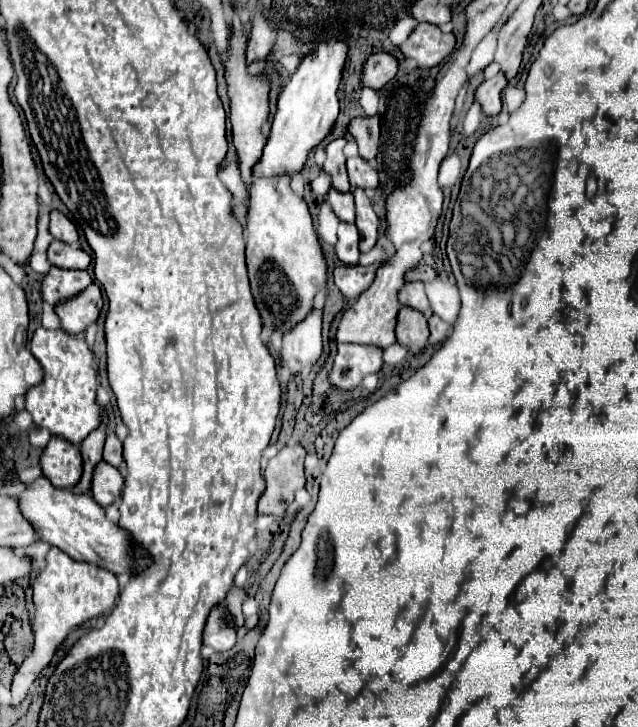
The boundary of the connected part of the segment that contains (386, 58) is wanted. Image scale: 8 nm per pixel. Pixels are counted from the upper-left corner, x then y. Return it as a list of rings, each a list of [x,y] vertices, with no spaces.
[[[374,53],[366,65],[362,81],[366,87],[382,89],[398,71],[398,61],[390,53]]]

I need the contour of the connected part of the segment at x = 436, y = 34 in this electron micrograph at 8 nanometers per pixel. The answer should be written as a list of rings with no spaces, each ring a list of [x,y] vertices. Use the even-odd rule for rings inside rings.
[[[420,23],[400,49],[406,57],[418,61],[418,67],[434,67],[450,55],[454,45],[454,33],[442,33],[440,27],[432,23]]]

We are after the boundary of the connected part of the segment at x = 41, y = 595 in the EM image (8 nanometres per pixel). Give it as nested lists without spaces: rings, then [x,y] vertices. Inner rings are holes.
[[[52,547],[46,555],[46,567],[34,579],[34,637],[33,655],[30,655],[16,671],[12,679],[12,701],[10,705],[20,705],[34,683],[38,674],[47,667],[52,660],[52,653],[62,643],[62,639],[84,621],[104,615],[104,611],[112,609],[118,599],[118,579],[112,571],[98,567],[96,563],[74,561],[70,555]]]

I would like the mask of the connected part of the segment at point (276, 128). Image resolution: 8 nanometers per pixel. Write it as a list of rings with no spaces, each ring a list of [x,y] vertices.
[[[344,39],[320,41],[310,53],[304,55],[296,73],[290,77],[290,81],[286,83],[286,87],[282,89],[282,93],[278,97],[278,109],[276,109],[276,115],[272,119],[268,143],[264,147],[264,153],[262,153],[262,161],[258,161],[258,165],[254,169],[254,173],[258,177],[270,177],[270,175],[282,175],[282,173],[294,175],[294,173],[302,171],[308,153],[330,133],[330,129],[338,117],[338,85],[342,81],[346,57],[348,57],[348,43]]]

